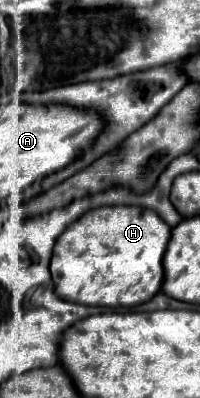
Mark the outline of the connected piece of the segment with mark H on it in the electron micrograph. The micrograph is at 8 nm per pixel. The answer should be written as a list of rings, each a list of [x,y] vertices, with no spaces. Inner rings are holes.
[[[98,207],[74,221],[56,241],[50,271],[56,295],[64,301],[100,307],[136,307],[162,291],[162,257],[170,227],[152,211],[140,207]]]

